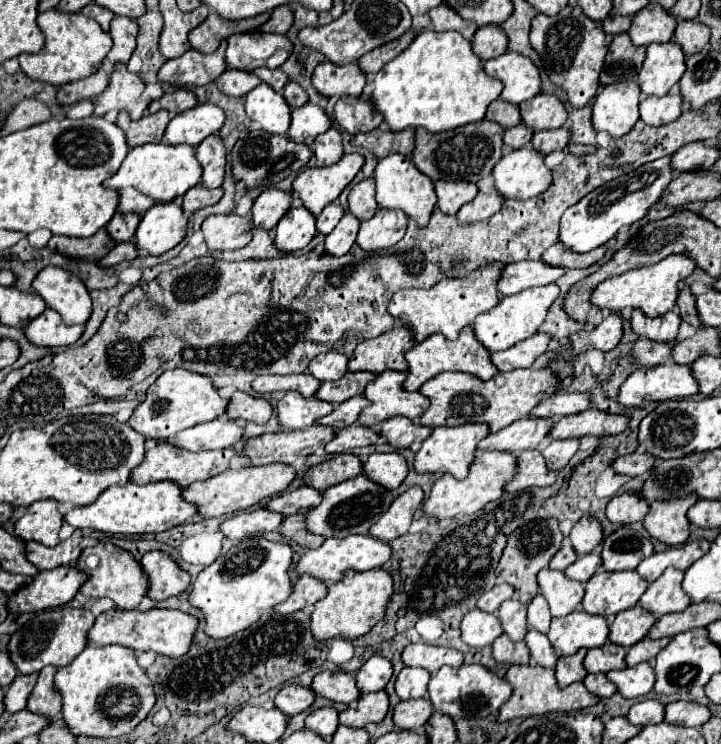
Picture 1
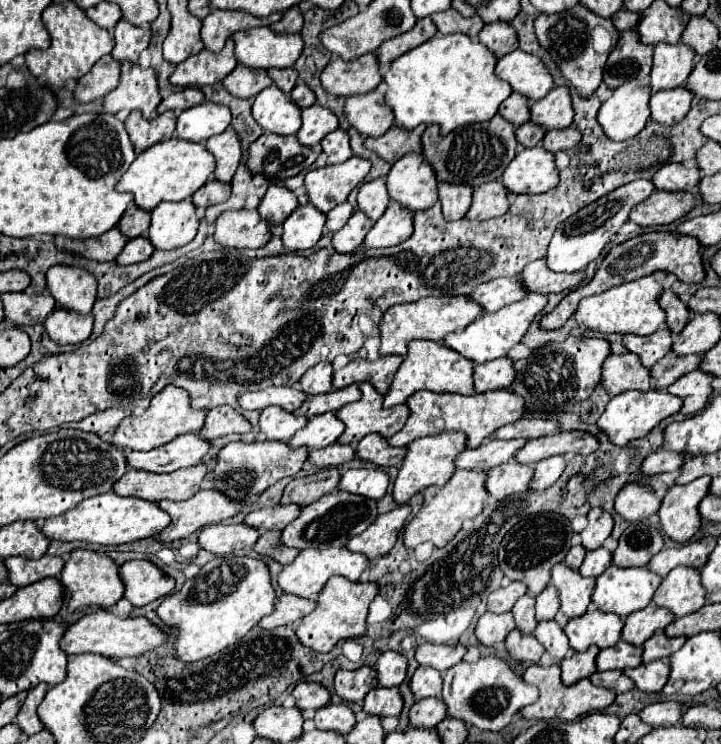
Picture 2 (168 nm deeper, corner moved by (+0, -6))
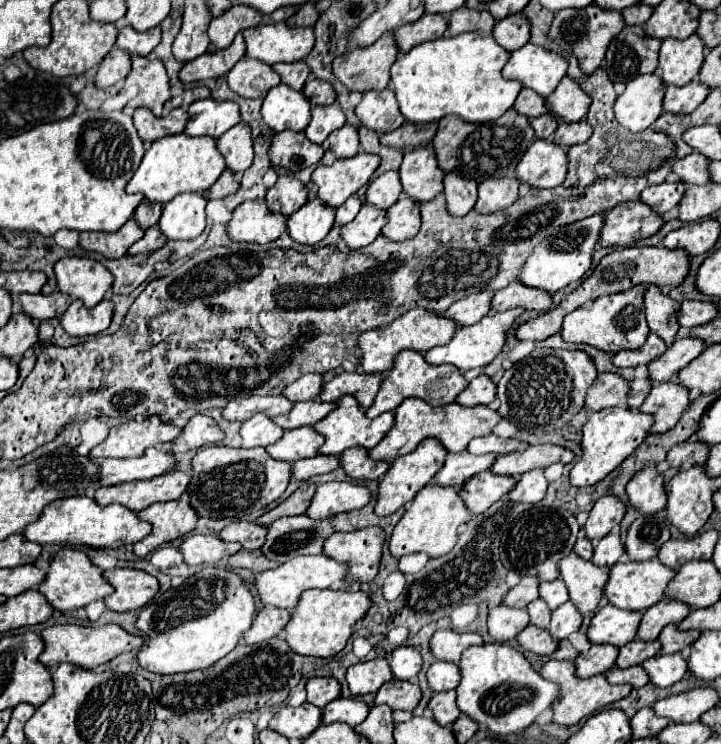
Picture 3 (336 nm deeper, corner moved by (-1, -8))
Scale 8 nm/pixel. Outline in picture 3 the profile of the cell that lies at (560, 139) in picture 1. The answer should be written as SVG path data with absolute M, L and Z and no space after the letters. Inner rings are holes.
M587 121L561 123L553 133L553 141L559 147L573 147L577 143L585 143L589 137L591 137L591 125Z

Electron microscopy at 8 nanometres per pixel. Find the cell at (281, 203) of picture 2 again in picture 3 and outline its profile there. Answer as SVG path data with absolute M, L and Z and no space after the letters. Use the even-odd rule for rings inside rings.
M281 175L275 187L267 191L265 201L269 211L289 217L307 203L307 187L291 175Z

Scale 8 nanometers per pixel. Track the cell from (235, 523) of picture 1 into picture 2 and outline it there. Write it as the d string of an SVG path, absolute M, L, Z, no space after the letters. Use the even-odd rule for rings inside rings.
M244 523L238 525L208 525L198 535L200 549L212 553L212 555L228 555L232 551L250 549L258 539L258 531L252 531L252 527L244 527Z

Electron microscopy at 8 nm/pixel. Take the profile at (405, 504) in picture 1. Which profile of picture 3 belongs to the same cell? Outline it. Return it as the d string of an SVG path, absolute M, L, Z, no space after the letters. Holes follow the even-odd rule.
M365 527L351 533L335 533L331 535L325 545L323 553L327 553L335 561L349 563L347 583L355 581L371 581L377 575L383 545L385 545L385 531L381 527Z

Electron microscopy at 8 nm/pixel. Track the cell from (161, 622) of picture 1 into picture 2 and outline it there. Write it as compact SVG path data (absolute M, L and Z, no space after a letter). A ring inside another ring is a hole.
M96 609L76 623L68 625L60 639L60 649L66 655L78 655L78 653L96 653L108 659L120 659L120 657L138 657L158 645L166 643L166 633L162 633L156 625L152 625L146 617L128 617L122 619L106 609Z

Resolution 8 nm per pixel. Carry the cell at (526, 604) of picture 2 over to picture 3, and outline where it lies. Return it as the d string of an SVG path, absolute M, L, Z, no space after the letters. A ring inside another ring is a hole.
M535 599L533 603L529 603L527 605L527 613L531 617L531 625L537 625L541 629L549 627L551 611L549 611L549 607L547 607L547 603L543 599Z

